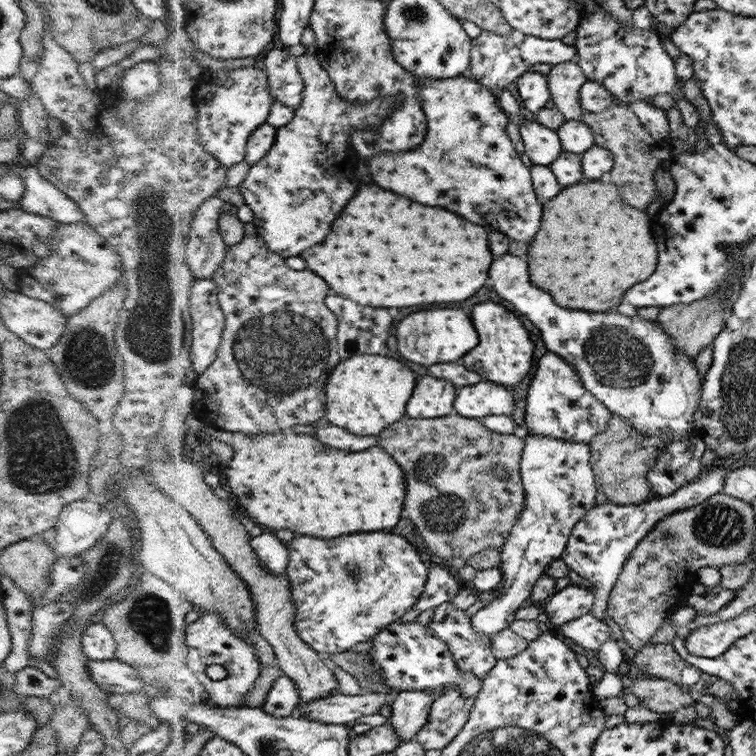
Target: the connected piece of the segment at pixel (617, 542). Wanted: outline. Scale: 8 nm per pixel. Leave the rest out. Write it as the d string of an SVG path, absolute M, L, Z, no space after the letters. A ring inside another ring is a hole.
M712 466L710 473L701 474L698 480L693 480L670 496L652 497L637 505L620 506L610 502L603 505L596 504L586 516L582 517L582 520L574 525L560 558L578 575L578 581L584 578L592 583L592 587L588 587L595 595L595 604L590 612L592 615L599 621L604 621L610 591L620 576L624 563L629 559L636 545L656 526L656 523L665 516L671 516L673 512L692 508L708 500L714 494L720 493L726 477L726 469L722 466Z

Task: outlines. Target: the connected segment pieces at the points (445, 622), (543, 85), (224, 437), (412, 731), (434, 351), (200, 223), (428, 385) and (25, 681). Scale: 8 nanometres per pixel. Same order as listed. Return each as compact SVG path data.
M452 601L444 602L434 608L432 619L427 624L436 638L442 638L450 646L451 654L455 656L456 664L464 673L474 673L478 679L486 679L498 660L491 650L491 637L477 633L472 626L471 617L465 611L457 609Z
M527 71L518 78L516 84L520 100L530 112L536 113L542 110L546 106L546 102L550 100L549 83L541 73Z
M227 429L216 430L215 434L220 441L236 450L236 458L230 468L230 484L248 512L262 524L280 530L288 528L298 534L316 534L318 538L338 538L354 532L394 528L402 520L402 506L407 502L409 482L404 478L404 467L380 446L366 452L346 452L330 448L318 438L304 434L246 435Z
M424 691L399 692L392 706L390 723L404 741L417 741L420 730L430 720L430 711L435 702L434 696L427 696Z
M454 308L424 310L408 316L398 326L398 338L400 338L400 352L412 362L418 362L424 366L438 364L438 362L454 362L478 344L478 334L474 330L470 316Z
M213 197L196 213L187 245L187 262L198 280L212 279L227 259L229 245L221 233L220 219L230 209L226 200Z
M426 376L420 380L408 406L408 415L412 418L438 418L453 414L457 392L458 388L450 382Z
M28 666L16 675L14 694L16 696L49 697L62 686L60 680L48 678L38 668Z

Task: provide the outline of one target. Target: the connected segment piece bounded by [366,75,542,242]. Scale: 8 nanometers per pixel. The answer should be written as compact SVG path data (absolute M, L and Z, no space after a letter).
M470 76L450 79L424 79L420 84L423 110L427 115L427 136L414 150L399 153L382 153L372 157L366 164L374 180L386 188L396 190L426 206L442 206L460 214L470 222L487 226L489 232L503 232L510 242L530 242L540 230L542 204L530 182L530 171L518 158L508 134L508 117L498 106L496 96L486 86Z

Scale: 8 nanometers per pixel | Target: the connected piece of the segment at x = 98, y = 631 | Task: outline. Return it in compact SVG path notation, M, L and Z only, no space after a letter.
M91 623L84 628L81 636L83 651L89 660L104 661L115 659L116 641L111 630L102 623Z

